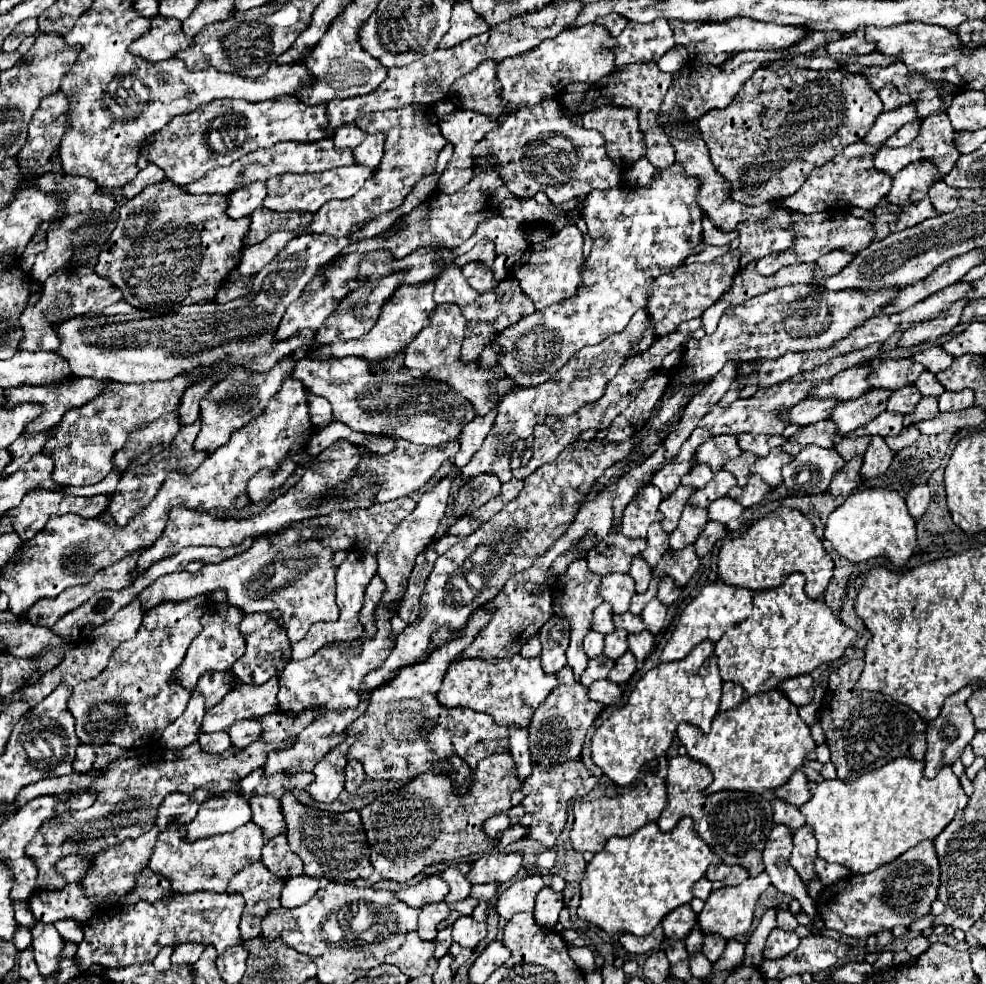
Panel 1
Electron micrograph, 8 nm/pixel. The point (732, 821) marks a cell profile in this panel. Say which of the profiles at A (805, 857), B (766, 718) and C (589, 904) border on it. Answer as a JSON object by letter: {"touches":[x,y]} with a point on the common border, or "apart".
{"A":"apart","B":{"touches":[712,780]},"C":{"touches":[696,833]}}

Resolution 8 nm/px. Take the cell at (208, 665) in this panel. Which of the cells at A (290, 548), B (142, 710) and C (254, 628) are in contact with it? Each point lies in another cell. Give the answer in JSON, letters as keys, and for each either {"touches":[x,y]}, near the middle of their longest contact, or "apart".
{"A":{"touches":[235,606]},"B":{"touches":[185,653]},"C":{"touches":[244,641]}}

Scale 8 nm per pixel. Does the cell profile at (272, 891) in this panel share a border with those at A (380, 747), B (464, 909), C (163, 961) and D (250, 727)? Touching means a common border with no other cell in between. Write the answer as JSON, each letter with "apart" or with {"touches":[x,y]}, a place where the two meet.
{"A":"apart","B":"apart","C":"apart","D":"apart"}

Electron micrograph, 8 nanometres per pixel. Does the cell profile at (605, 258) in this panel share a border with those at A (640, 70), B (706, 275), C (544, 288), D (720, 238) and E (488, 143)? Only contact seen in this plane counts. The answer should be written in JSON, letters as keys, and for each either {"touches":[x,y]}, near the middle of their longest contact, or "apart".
{"A":{"touches":[666,168]},"B":{"touches":[656,278]},"C":{"touches":[570,296]},"D":{"touches":[702,227]},"E":{"touches":[599,190]}}

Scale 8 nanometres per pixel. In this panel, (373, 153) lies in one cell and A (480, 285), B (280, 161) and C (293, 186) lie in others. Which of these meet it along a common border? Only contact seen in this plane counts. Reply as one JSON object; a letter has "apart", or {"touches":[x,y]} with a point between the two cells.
{"A":"apart","B":{"touches":[353,156]},"C":{"touches":[365,165]}}

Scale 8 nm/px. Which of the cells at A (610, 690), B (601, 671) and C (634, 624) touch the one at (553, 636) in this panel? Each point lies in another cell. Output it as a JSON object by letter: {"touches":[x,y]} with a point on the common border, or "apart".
{"A":"apart","B":"apart","C":"apart"}

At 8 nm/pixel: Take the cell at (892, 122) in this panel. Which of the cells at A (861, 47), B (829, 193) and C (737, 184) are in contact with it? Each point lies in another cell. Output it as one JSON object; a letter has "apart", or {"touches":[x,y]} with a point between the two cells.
{"A":"apart","B":{"touches":[871,144]},"C":{"touches":[874,123]}}

